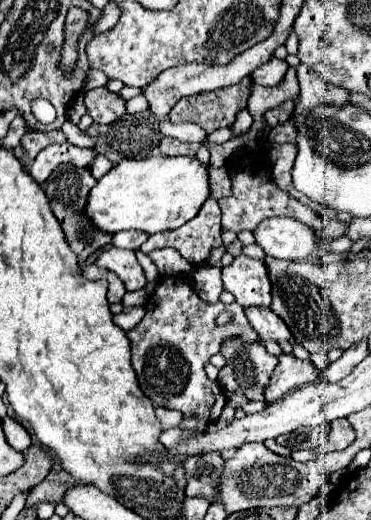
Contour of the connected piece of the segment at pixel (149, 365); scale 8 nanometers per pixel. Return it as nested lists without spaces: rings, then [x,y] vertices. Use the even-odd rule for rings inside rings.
[[[168,275],[160,277],[154,293],[150,295],[150,301],[146,303],[146,315],[140,321],[140,325],[136,329],[128,331],[126,335],[130,339],[130,345],[134,347],[134,351],[132,351],[132,367],[136,371],[136,377],[138,377],[138,383],[140,383],[142,393],[154,405],[178,409],[182,413],[180,427],[182,429],[188,429],[188,431],[206,431],[206,427],[220,417],[220,411],[224,407],[222,389],[214,381],[210,381],[206,377],[204,363],[212,355],[216,355],[220,351],[222,341],[226,341],[226,339],[238,337],[244,343],[248,343],[248,341],[252,341],[252,343],[260,341],[258,333],[250,327],[250,323],[246,323],[244,309],[238,303],[224,305],[224,303],[218,301],[214,305],[208,305],[208,303],[204,303],[204,301],[198,299],[198,295],[192,291],[192,285],[190,285],[190,281],[186,277],[168,277]],[[222,311],[234,313],[234,321],[228,327],[218,327],[214,323],[216,321],[216,315],[222,313]]]

